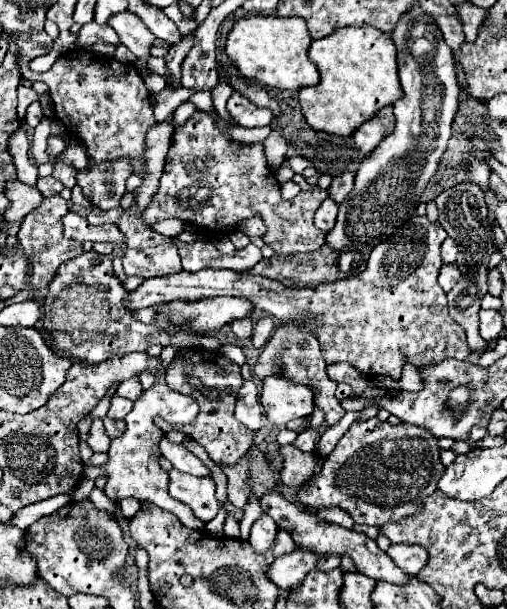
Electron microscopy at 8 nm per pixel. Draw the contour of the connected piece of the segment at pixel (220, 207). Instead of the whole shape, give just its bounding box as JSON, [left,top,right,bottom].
[143,111,329,253]

